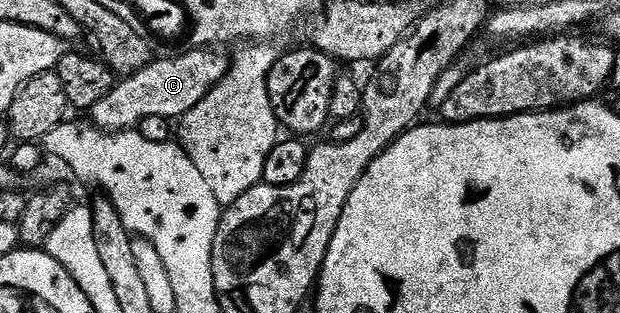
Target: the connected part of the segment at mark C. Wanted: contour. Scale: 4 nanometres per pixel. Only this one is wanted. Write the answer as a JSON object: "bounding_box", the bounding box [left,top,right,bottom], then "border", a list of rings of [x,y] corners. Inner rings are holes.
{"bounding_box":[90,47,230,131],"border":[[[201,47],[177,52],[176,57],[153,59],[146,68],[137,73],[127,74],[117,80],[116,86],[106,95],[106,99],[98,99],[96,106],[90,110],[95,128],[101,131],[132,131],[139,126],[142,119],[150,119],[150,115],[158,115],[169,119],[179,119],[190,112],[220,80],[230,68],[230,57],[219,53],[216,47]]]}

